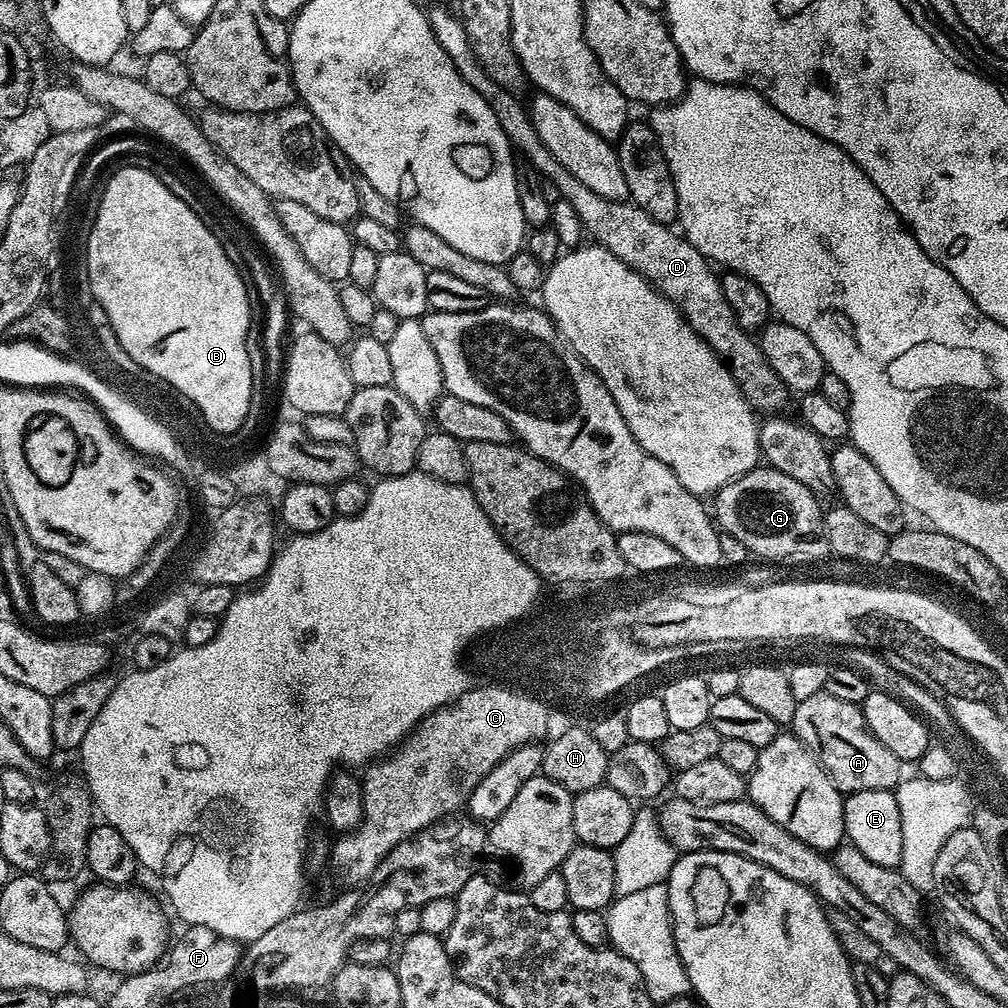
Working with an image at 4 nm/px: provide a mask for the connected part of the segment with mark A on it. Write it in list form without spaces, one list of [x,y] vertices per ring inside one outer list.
[[[825,692],[813,694],[797,703],[790,728],[805,748],[815,753],[841,794],[883,788],[892,790],[902,779],[901,760],[894,758],[894,754],[874,738],[866,726],[863,711],[857,705],[830,698]]]

